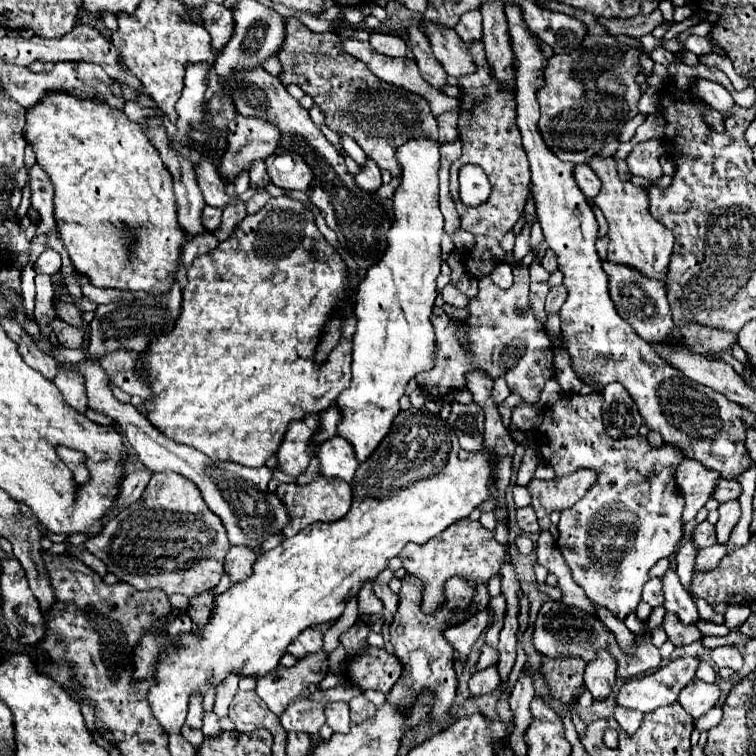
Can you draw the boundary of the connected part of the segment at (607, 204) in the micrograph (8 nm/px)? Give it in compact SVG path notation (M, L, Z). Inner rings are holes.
M593 156L589 160L589 166L601 180L601 192L593 198L593 202L601 208L609 224L607 260L615 264L633 266L635 270L643 272L643 276L647 278L665 280L675 238L671 230L663 228L663 224L651 218L649 204L647 204L647 188L635 186L631 180L621 180L619 170L617 170L617 160L613 156Z

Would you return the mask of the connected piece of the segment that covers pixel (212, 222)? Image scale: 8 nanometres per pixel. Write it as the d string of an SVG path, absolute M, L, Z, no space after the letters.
M205 206L205 210L203 210L203 224L207 224L209 232L219 228L219 224L221 224L221 210Z

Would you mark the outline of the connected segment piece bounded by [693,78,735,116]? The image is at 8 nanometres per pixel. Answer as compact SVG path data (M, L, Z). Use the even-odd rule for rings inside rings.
M699 78L695 82L695 90L699 98L703 98L707 104L711 104L711 108L719 110L723 116L733 116L733 98L731 94L717 82L711 82L711 80L705 80L705 78Z

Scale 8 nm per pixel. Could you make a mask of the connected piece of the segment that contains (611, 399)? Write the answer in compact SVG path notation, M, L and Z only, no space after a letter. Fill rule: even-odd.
M607 384L607 388L603 388L603 398L603 424L607 434L615 440L637 436L643 418L627 390L621 384Z

